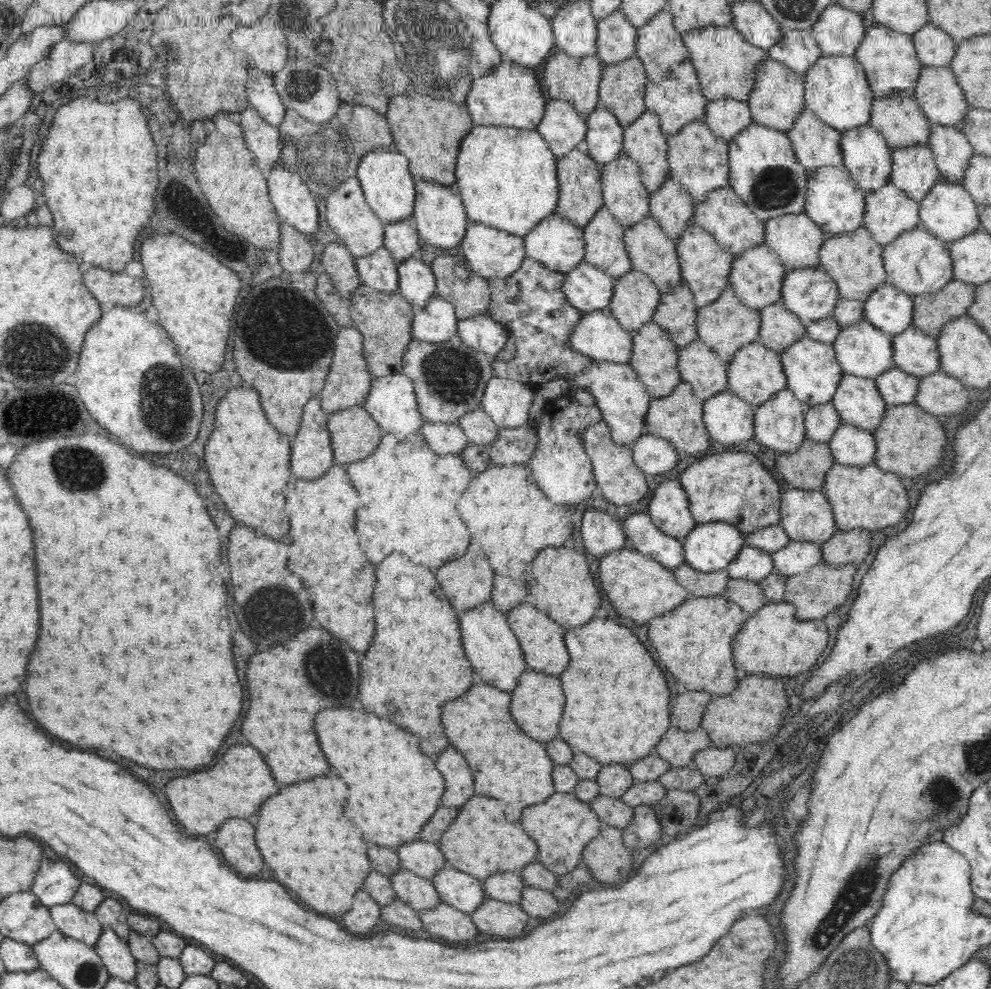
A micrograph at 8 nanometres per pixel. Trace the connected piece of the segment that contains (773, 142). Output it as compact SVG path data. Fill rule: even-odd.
M750 123L727 141L727 159L729 186L758 218L803 212L808 170L799 164L784 131Z

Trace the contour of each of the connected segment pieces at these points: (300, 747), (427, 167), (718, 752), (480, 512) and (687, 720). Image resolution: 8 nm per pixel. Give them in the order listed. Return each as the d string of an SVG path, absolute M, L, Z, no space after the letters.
M306 628L286 642L254 652L246 662L248 706L240 722L242 736L264 756L278 784L326 772L326 758L316 742L312 722L324 706L348 706L358 694L358 654L322 628Z
M412 90L388 100L385 118L393 139L393 149L409 160L409 171L413 178L454 185L460 139L473 124L464 106L451 99L432 98L431 95L421 95Z
M706 746L693 754L692 764L704 778L722 776L734 766L736 752L737 748L733 746Z
M491 464L483 472L476 473L470 486L457 500L456 510L466 522L470 538L478 540L480 548L486 552L488 562L496 573L523 576L532 559L545 546L562 546L571 538L574 523L568 507L552 502L536 485L528 464L497 466Z
M686 690L682 694L672 696L670 700L670 714L672 718L678 718L680 728L687 731L695 731L699 728L699 720L701 712L712 698L706 692L698 692L698 690Z

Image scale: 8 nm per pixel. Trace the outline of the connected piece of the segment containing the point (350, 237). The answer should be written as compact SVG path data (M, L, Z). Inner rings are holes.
M356 177L339 178L339 183L327 192L326 198L324 196L324 214L330 228L336 232L354 258L370 254L382 246L384 222L368 206Z

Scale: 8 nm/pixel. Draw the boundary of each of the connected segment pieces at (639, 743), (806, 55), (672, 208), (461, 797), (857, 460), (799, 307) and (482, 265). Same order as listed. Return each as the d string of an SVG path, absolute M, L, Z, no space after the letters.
M611 616L592 618L579 627L565 629L563 641L569 661L558 676L566 696L564 712L558 721L559 738L567 742L575 752L586 753L601 765L616 763L627 766L653 752L670 726L670 698L664 690L664 674L660 672L648 650L628 628L618 626Z
M783 29L781 39L766 52L771 59L785 64L800 75L804 75L821 55L809 29Z
M670 176L655 191L649 193L649 214L674 239L692 223L694 205L690 195Z
M446 748L436 754L434 764L444 776L444 794L441 794L440 804L458 809L474 792L472 772L468 764L452 748Z
M841 422L827 445L836 463L846 466L874 463L876 448L873 433L869 430Z
M824 267L786 270L781 282L780 303L804 325L832 316L840 301L837 284Z
M469 221L459 245L469 269L487 280L511 275L526 258L522 237L484 223Z

